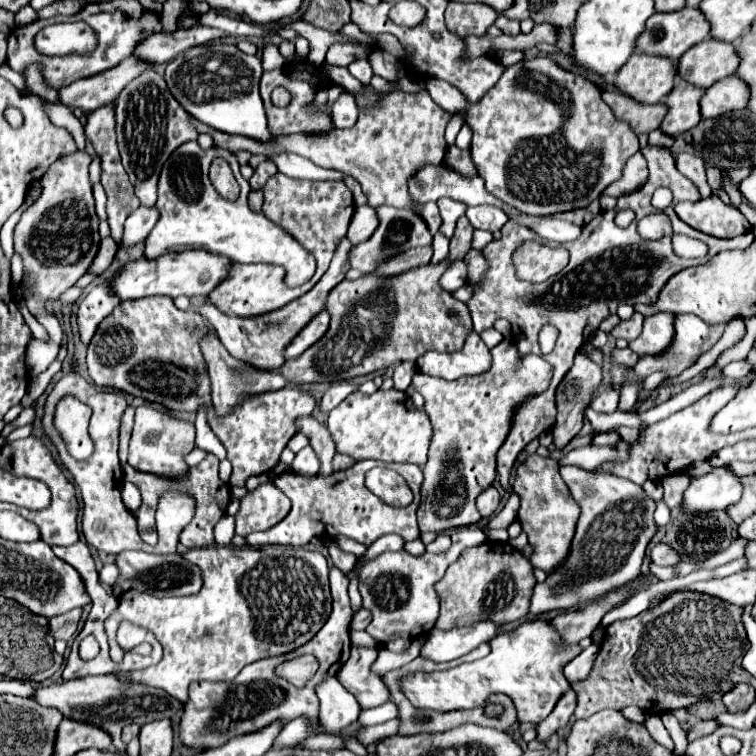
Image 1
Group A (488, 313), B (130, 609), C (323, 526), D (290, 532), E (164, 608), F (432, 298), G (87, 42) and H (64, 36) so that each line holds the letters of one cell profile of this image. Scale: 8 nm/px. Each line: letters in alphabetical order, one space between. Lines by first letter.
A
B E
C D
F
G H

